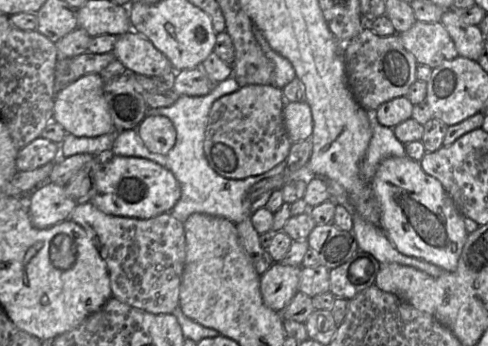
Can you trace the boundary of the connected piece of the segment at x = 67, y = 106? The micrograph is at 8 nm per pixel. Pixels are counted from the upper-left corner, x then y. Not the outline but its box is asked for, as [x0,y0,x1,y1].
[53,74,115,137]

